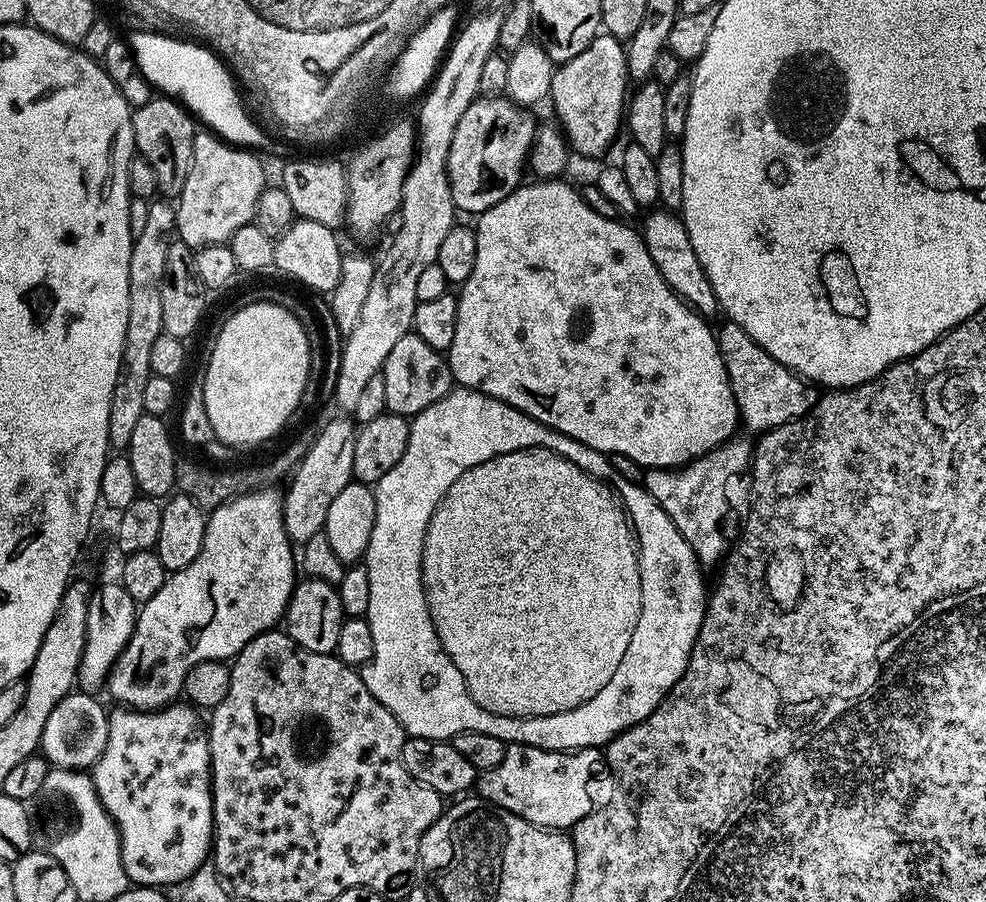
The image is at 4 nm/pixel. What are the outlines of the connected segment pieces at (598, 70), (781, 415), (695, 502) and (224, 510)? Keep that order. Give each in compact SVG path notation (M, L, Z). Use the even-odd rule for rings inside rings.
M609 34L596 36L594 42L578 54L578 58L570 58L553 71L550 105L556 111L555 119L575 155L577 152L580 156L600 156L611 146L612 139L622 132L628 87L630 81L625 45Z
M724 322L716 332L716 341L722 354L722 362L728 371L728 381L736 399L736 408L740 412L743 427L748 427L755 434L769 432L771 428L782 426L786 422L796 420L799 416L807 416L808 411L816 404L818 392L809 381L797 376L782 362L770 358L742 326Z
M733 438L717 448L711 448L705 456L691 460L681 468L649 468L643 473L642 487L662 506L662 510L678 526L678 534L686 538L690 550L696 555L696 560L705 569L715 569L730 551L730 545L738 532L738 517L750 499L750 469L754 451L751 443Z
M272 486L259 488L256 492L248 492L244 496L228 500L222 506L213 508L207 513L204 526L204 545L202 550L198 550L198 558L194 562L190 562L190 566L171 573L168 579L164 581L162 590L158 590L158 594L154 594L154 598L150 598L142 605L136 617L136 629L132 631L132 640L124 647L122 654L116 659L116 665L112 668L111 674L108 675L106 692L109 692L117 700L115 702L117 705L139 706L144 710L152 710L157 706L167 706L173 703L174 698L181 695L182 682L186 678L190 666L194 666L206 658L235 657L238 649L244 645L245 640L252 639L257 632L269 631L270 626L275 625L272 623L283 617L286 611L286 601L292 597L294 587L294 579L292 580L292 551L294 551L294 548L291 543L286 542L284 501L278 495L278 492L276 496L276 490Z

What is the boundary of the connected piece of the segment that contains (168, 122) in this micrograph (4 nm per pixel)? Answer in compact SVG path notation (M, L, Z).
M153 95L146 106L138 106L132 114L136 151L154 170L156 187L166 196L179 195L194 158L194 138L198 131L197 121L177 99L165 95Z

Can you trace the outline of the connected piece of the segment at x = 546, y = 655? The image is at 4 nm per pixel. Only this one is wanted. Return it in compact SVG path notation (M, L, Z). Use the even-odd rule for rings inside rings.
M527 448L490 458L490 462L482 462L466 470L466 474L462 474L462 478L446 490L426 530L422 582L440 645L454 666L458 666L474 702L499 716L545 716L574 710L574 706L590 702L590 698L594 698L594 694L598 694L598 690L614 678L614 670L618 670L618 662L622 662L626 646L630 646L630 638L634 638L634 626L638 626L638 614L642 610L636 541L619 499L604 481L578 470L574 462L545 448Z

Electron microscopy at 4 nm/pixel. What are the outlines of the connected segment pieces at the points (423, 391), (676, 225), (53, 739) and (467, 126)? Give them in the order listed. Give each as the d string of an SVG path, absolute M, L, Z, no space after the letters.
M409 331L398 339L384 362L382 375L386 382L386 409L399 416L414 417L426 406L434 406L449 392L453 391L454 381L445 353L434 350L415 331Z
M659 211L650 213L644 220L642 235L646 250L650 258L654 258L658 274L662 274L662 278L680 295L681 300L701 316L712 318L712 315L717 315L720 303L714 294L714 286L710 286L710 278L706 278L706 270L702 270L702 262L698 262L698 254L694 254L694 246L690 246L690 234L684 221L675 211Z
M73 690L58 702L58 706L54 706L50 718L46 718L39 751L51 767L83 772L93 768L98 758L102 758L102 750L106 750L110 712L96 699L91 692Z
M481 95L458 118L454 142L448 151L448 180L452 184L455 207L462 213L479 214L490 210L522 183L520 171L525 171L529 152L536 137L538 120L527 107L499 96Z

